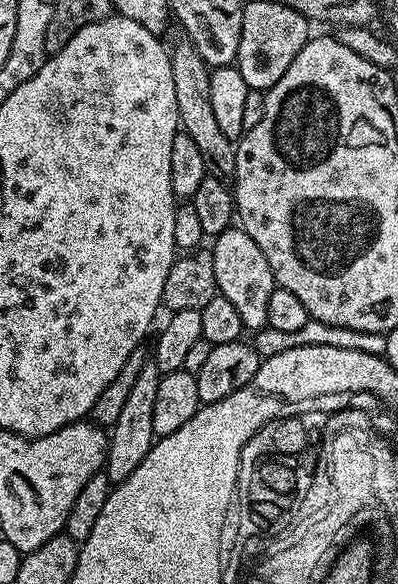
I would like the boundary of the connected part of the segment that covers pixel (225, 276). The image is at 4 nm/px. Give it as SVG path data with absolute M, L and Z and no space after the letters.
M232 227L214 238L210 246L213 255L213 272L217 274L219 293L237 307L237 315L241 315L244 330L258 331L268 328L267 307L269 295L277 288L275 276L269 267L269 259L265 259L261 247L249 239L249 235L241 227Z

